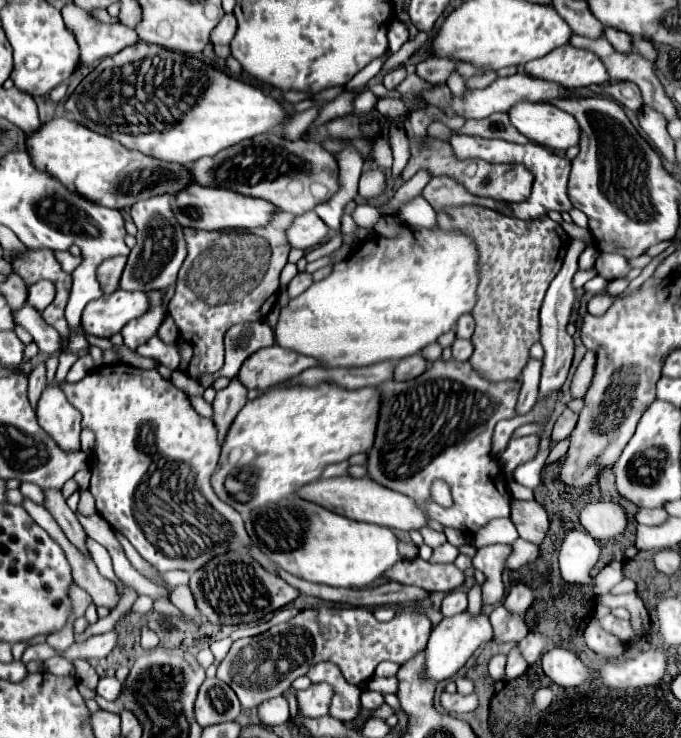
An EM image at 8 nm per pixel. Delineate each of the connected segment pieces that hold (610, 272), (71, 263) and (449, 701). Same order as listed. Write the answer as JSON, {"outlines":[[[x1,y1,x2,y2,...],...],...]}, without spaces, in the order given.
{"outlines":[[[600,252,600,256,596,258,596,270,606,280,616,280,616,278,624,278,630,272,630,266,628,266,626,258,620,254]],[[54,252,54,256,56,256,56,260,62,264,62,269,66,270,66,272,72,272,78,264,80,264,80,256,72,256,70,252]],[[442,694,440,704,448,714,462,714,462,712,472,712,478,706,476,694,462,696,462,694]]]}

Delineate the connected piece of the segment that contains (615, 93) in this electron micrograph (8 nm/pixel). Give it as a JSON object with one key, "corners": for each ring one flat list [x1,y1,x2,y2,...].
{"corners":[[614,82,606,86,606,92,620,102,622,106,634,110,634,104,642,104,642,96,640,96,640,88,634,86,632,82]]}

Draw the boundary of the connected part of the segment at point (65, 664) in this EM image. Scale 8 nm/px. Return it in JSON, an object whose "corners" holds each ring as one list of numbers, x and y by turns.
{"corners":[[54,656,54,658,46,660,46,662,44,662,44,670,46,670,46,672,52,672,52,674,56,674,56,676,74,676,74,666,72,666,72,662,68,662,68,660,60,658,60,656]]}

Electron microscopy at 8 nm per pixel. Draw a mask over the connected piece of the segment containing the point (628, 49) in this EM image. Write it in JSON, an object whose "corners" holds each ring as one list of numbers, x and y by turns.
{"corners":[[604,28,606,40,612,44,612,48,620,54,632,54,632,36,626,32,618,32,616,28]]}

